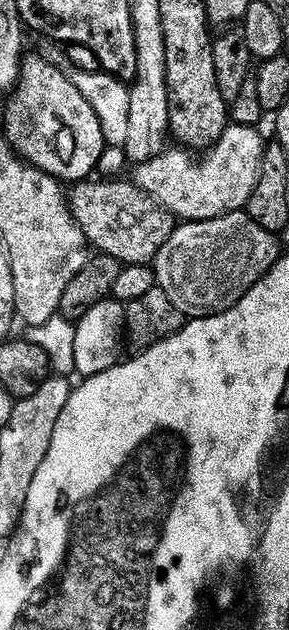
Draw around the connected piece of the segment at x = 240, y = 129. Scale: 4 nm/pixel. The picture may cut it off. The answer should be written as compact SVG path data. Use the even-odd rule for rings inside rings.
M229 124L222 139L214 148L203 154L201 161L194 160L193 154L186 157L167 157L165 152L156 157L156 185L152 185L152 177L140 177L136 183L144 192L156 189L156 193L172 193L176 201L180 197L192 197L192 205L188 201L180 201L181 222L209 221L227 213L239 213L245 208L260 178L260 168L264 162L266 141L260 138L256 129L248 125ZM172 173L176 173L176 181L172 181Z

